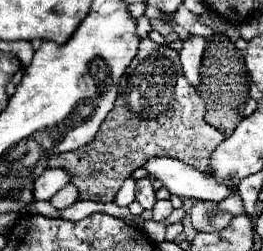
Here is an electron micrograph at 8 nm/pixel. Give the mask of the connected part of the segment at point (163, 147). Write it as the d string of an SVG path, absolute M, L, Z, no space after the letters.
M146 37L122 75L118 101L106 115L98 137L82 149L50 157L48 167L60 167L70 173L70 183L78 187L78 199L108 203L114 201L122 183L150 157L180 159L202 173L210 173L210 155L224 139L224 133L204 121L204 101L198 89L186 81L178 51L156 45Z

